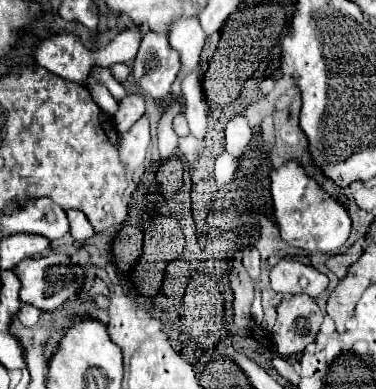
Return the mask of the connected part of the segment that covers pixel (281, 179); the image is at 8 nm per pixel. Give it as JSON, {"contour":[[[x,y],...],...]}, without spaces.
{"contour":[[[289,160],[279,168],[271,170],[271,198],[273,214],[279,226],[281,240],[289,246],[303,248],[309,252],[335,252],[339,250],[351,232],[349,210],[329,196],[301,166],[297,160]]]}

